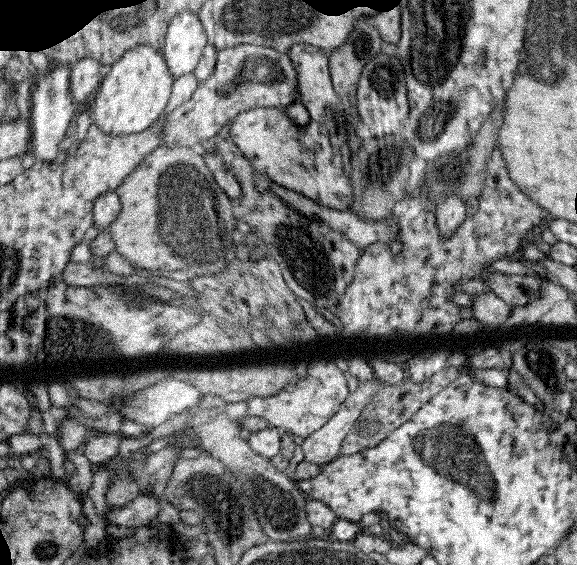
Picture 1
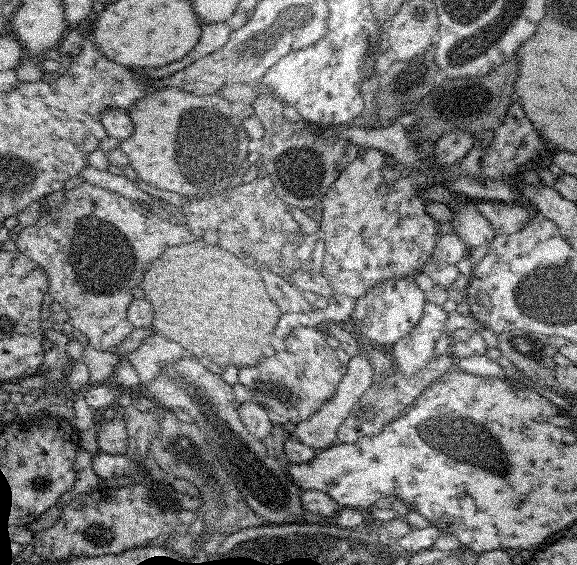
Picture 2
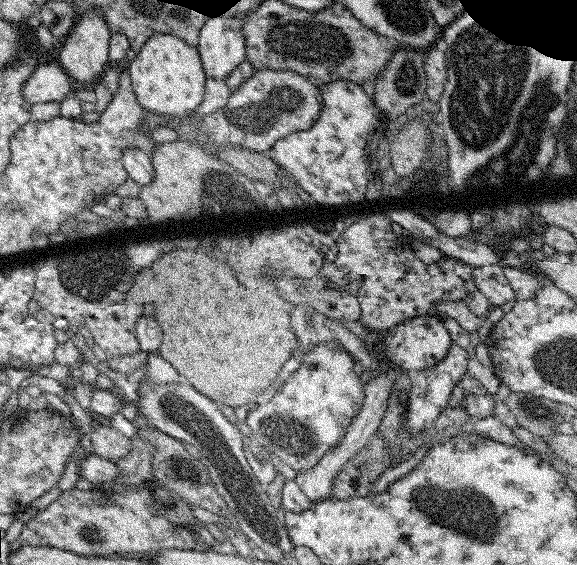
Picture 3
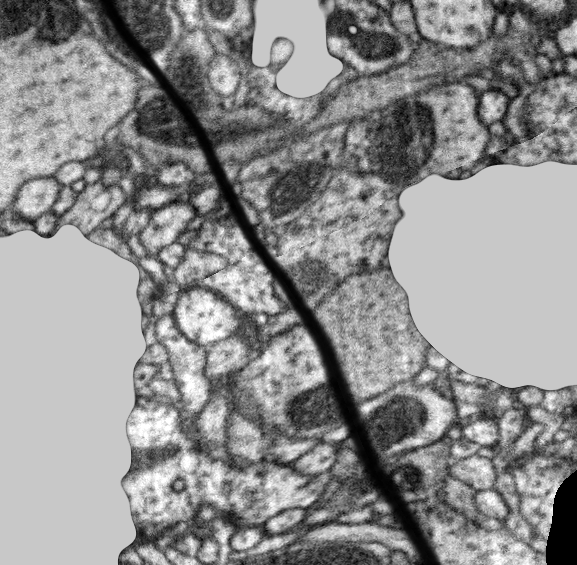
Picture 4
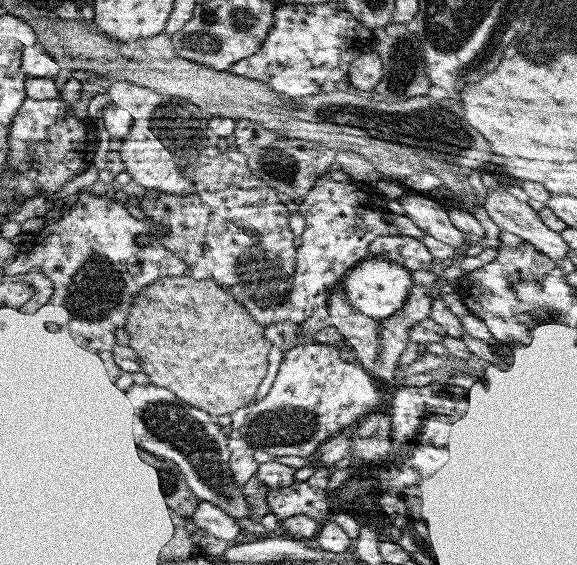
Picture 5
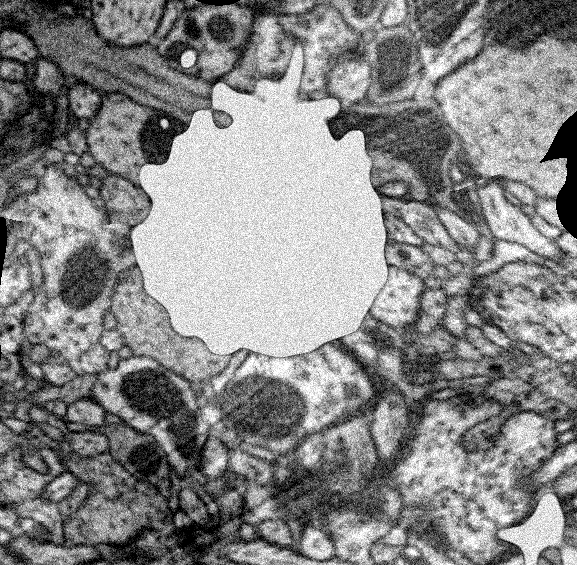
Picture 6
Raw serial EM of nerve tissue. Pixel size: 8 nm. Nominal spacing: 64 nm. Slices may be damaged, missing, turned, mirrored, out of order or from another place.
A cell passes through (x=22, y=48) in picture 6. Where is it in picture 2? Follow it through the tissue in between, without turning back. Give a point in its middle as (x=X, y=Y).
(x=2, y=52)

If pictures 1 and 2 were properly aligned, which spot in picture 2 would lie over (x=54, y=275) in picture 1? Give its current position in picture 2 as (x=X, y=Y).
(x=77, y=180)

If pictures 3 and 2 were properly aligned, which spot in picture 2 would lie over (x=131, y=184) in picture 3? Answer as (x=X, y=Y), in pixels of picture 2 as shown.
(x=111, y=136)

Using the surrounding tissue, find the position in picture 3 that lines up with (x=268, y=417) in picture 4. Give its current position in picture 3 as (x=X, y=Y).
(x=339, y=450)

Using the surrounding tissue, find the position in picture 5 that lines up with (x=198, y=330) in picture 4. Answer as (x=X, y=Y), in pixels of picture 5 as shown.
(x=380, y=305)

